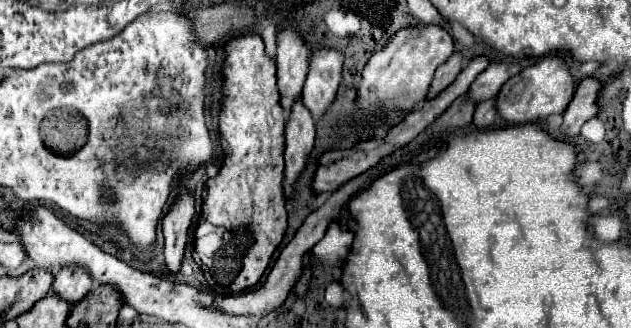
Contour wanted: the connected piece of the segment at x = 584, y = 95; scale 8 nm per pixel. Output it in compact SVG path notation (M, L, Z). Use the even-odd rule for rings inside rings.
M587 77L579 83L573 101L569 103L569 107L563 113L561 131L565 135L579 135L581 125L585 121L597 117L597 113L599 113L597 97L599 97L601 89L603 89L603 83L599 79L593 79L593 77Z

